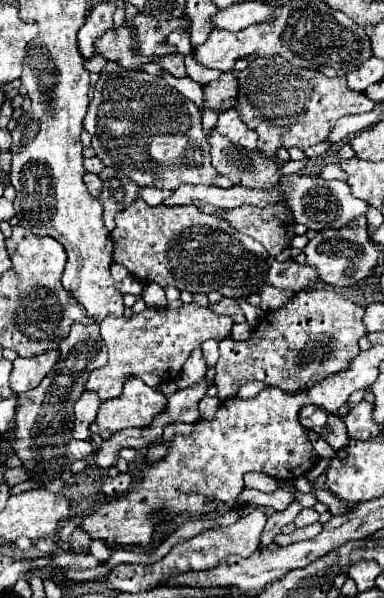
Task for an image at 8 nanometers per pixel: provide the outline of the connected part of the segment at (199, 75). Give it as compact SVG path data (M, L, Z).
M185 58L185 66L187 66L187 74L201 86L221 76L219 70L207 70L205 66L197 66L197 62L191 62L191 58Z

